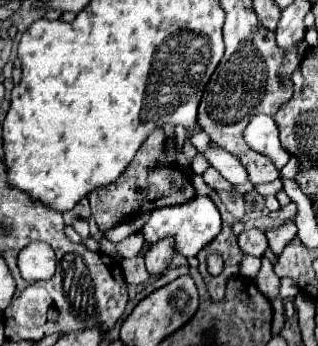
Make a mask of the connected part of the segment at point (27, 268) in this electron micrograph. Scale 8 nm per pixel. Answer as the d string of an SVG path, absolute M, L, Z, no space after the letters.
M29 243L19 253L19 271L25 281L47 281L55 273L55 251L47 243Z

